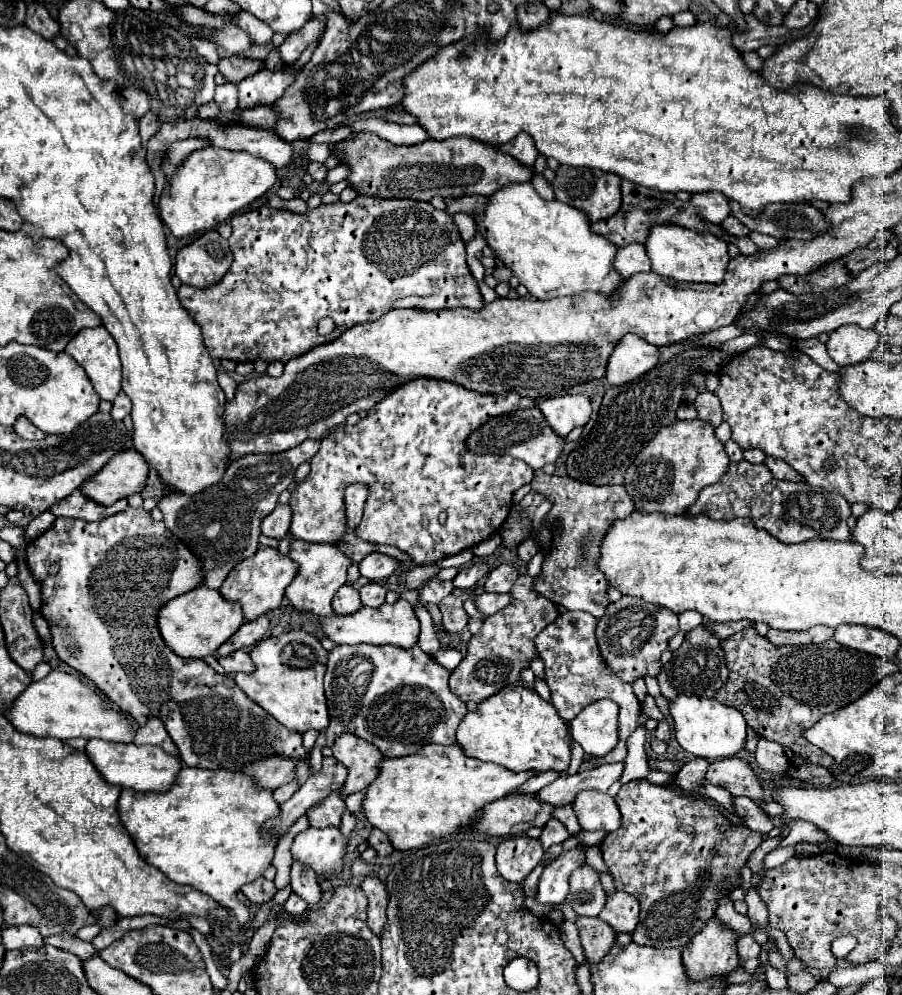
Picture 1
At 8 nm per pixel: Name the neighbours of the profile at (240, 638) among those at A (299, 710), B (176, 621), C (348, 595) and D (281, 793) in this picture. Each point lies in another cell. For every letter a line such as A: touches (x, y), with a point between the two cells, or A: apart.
A: touches (258, 642)
B: touches (229, 637)
C: apart
D: apart

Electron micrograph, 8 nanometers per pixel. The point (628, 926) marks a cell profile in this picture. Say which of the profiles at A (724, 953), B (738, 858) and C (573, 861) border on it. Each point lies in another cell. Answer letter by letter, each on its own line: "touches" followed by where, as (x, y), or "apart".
A: apart
B: touches (639, 905)
C: apart

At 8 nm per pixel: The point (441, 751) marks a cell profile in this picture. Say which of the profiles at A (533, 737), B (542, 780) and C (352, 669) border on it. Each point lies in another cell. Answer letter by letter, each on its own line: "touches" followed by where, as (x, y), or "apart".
A: touches (493, 762)
B: touches (522, 784)
C: touches (419, 748)

